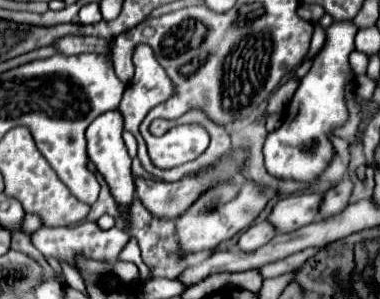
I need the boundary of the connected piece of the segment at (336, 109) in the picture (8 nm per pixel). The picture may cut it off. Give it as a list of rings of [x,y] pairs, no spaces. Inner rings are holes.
[[[335,21],[327,29],[327,43],[315,57],[313,67],[301,79],[299,89],[285,109],[285,119],[279,129],[267,135],[263,145],[265,169],[275,179],[293,179],[301,183],[315,183],[335,157],[331,135],[349,119],[347,87],[353,85],[353,69],[349,55],[355,51],[357,27],[351,21]]]

